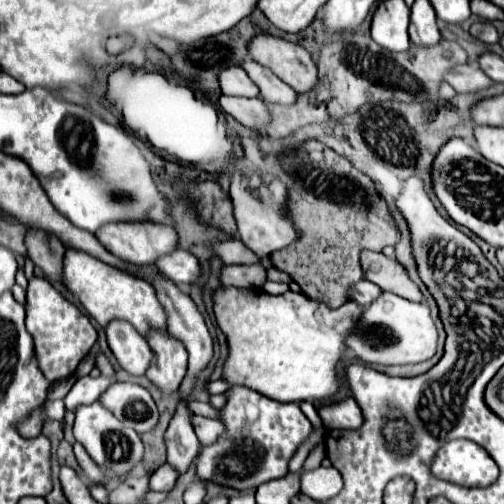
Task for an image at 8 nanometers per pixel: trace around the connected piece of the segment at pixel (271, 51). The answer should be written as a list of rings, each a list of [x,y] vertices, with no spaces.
[[[259,33],[255,35],[255,39],[251,39],[249,43],[249,55],[269,67],[281,81],[285,81],[289,87],[293,87],[297,93],[301,91],[311,91],[317,83],[317,67],[309,55],[309,51],[297,43],[291,43],[291,41],[285,41],[281,37],[273,37],[273,35],[265,35],[265,33]]]

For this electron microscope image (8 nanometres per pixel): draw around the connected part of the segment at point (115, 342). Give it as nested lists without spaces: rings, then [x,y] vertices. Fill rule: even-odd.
[[[109,323],[105,333],[117,363],[131,375],[143,375],[153,357],[143,335],[139,335],[131,323]]]

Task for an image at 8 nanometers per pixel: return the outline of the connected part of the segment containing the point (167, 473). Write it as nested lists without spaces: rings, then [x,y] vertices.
[[[165,463],[151,475],[149,489],[151,491],[171,491],[175,487],[175,481],[177,481],[177,471]]]

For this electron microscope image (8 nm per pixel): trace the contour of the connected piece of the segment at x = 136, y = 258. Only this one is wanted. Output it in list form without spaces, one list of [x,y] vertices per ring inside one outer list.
[[[107,223],[99,227],[99,231],[95,231],[95,237],[107,251],[137,265],[155,265],[159,255],[173,251],[177,245],[175,229],[163,227],[163,223]]]

